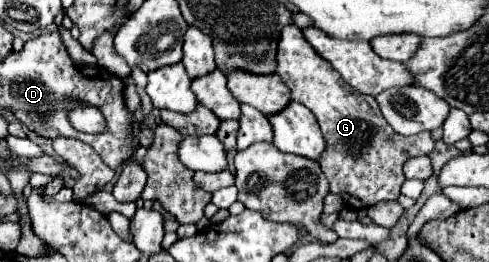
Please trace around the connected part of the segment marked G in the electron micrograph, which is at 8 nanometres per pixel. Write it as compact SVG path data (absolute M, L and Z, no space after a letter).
M294 24L284 26L280 32L278 52L276 52L276 74L290 88L292 100L304 104L316 116L316 120L320 124L320 130L322 130L324 140L326 140L326 148L324 148L322 156L318 158L318 162L320 162L322 172L326 174L326 178L330 182L330 192L340 194L344 198L344 204L348 208L356 208L356 210L370 208L382 200L398 200L400 188L406 182L406 178L402 174L402 164L412 156L422 156L422 154L432 152L434 140L432 140L430 132L402 136L396 130L392 130L392 126L384 120L376 100L368 94L354 90L348 82L344 82L342 76L336 70L332 70L330 64L326 64L316 54L316 50L312 50L312 46L302 38L302 30Z

